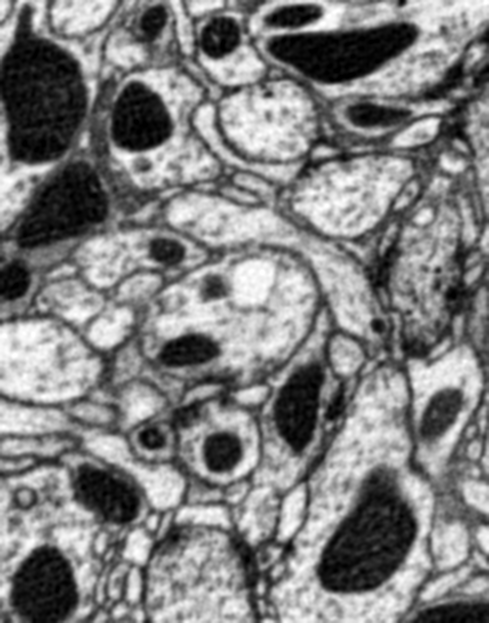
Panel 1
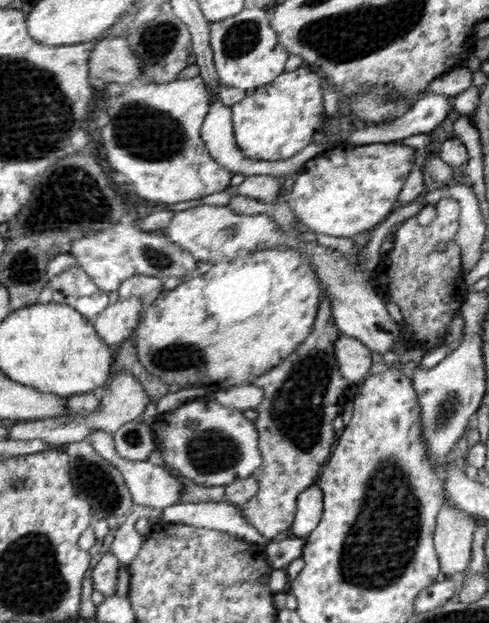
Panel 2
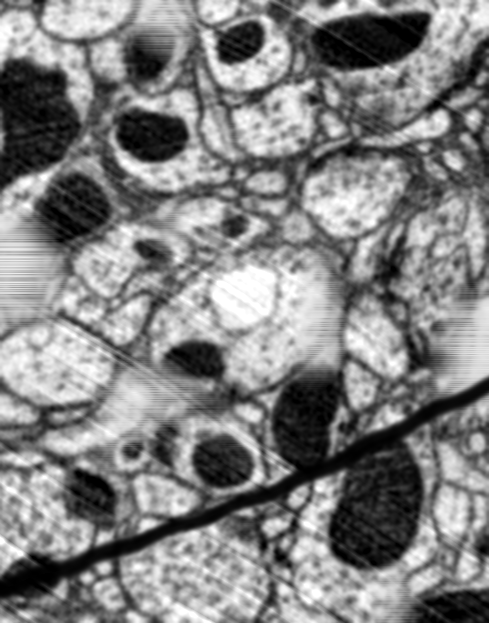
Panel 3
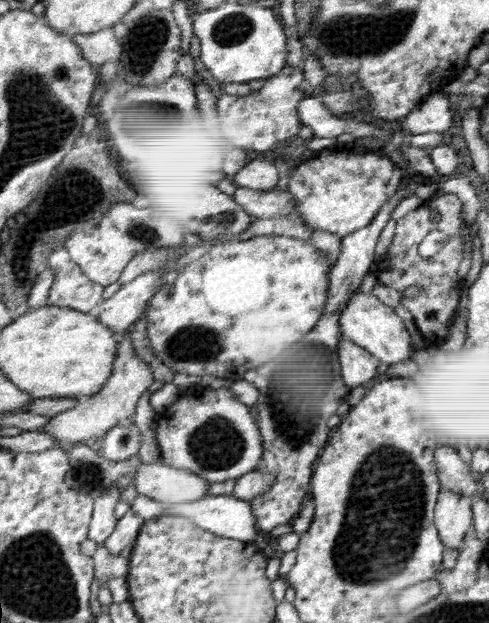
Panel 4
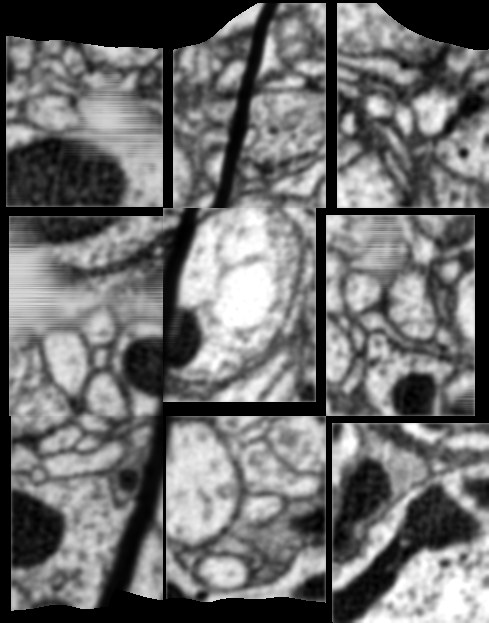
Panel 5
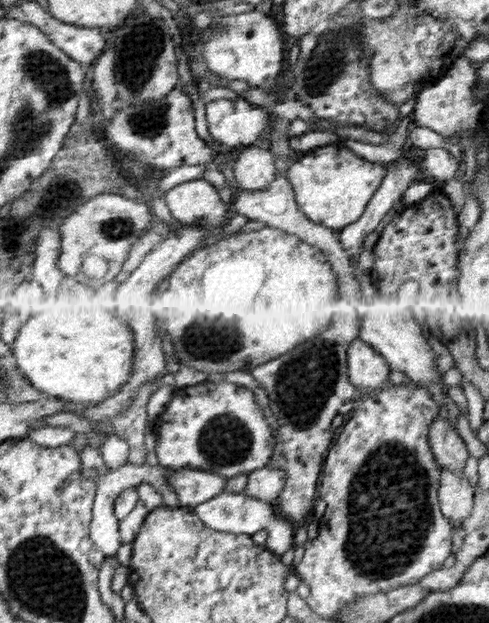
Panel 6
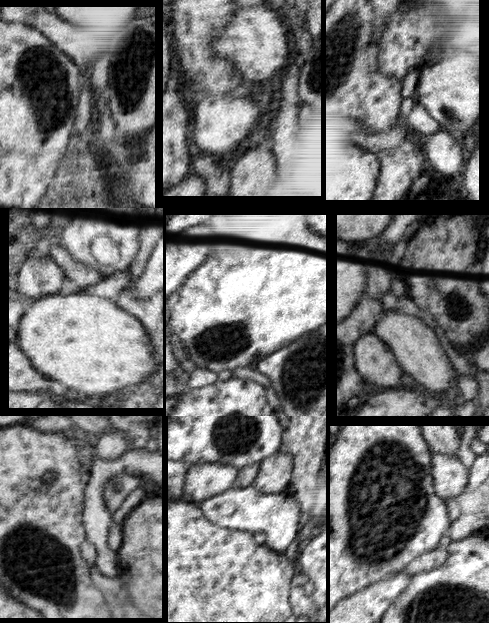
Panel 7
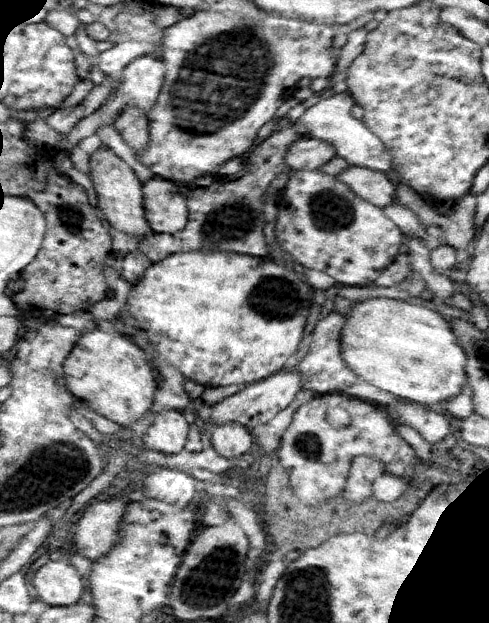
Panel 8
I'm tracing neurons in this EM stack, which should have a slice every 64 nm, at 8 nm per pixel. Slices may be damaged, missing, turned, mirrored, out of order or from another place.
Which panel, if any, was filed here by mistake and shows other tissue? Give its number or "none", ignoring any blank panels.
none

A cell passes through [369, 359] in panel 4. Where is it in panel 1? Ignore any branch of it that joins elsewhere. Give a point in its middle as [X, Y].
[347, 357]

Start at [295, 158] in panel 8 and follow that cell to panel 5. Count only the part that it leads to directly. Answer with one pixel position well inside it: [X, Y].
[98, 325]

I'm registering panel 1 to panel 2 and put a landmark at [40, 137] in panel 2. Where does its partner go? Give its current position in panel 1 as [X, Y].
[52, 133]

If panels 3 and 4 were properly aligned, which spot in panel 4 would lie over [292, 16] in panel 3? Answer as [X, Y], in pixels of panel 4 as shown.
[284, 9]

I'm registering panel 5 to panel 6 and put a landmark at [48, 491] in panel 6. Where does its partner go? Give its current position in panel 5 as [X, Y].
[107, 524]

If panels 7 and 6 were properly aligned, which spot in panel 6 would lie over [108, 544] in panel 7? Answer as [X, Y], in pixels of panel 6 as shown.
[116, 556]

